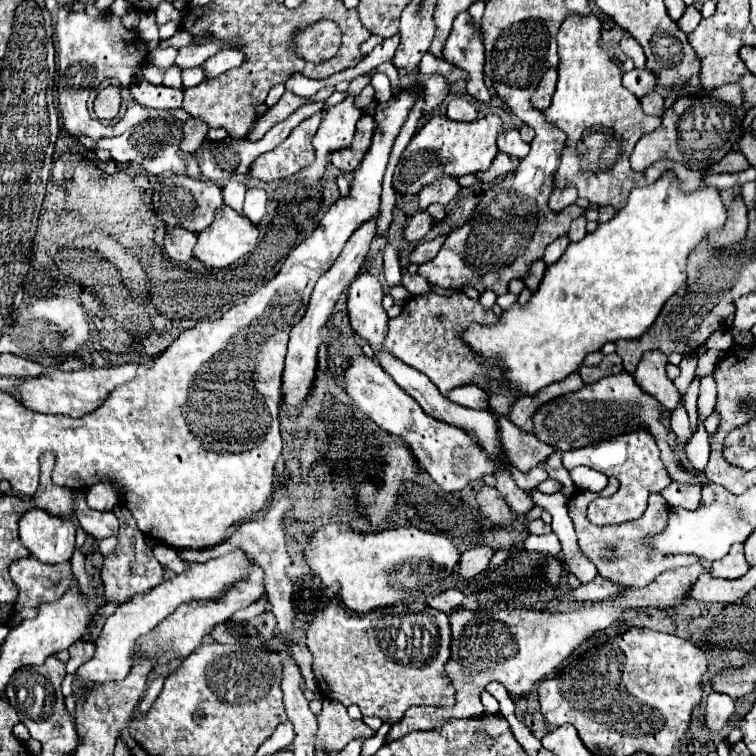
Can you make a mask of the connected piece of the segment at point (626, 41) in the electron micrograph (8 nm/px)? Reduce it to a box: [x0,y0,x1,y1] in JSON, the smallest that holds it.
[620,33,646,69]

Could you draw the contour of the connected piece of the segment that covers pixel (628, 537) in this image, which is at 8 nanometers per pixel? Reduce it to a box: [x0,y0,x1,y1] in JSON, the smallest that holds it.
[568,477,706,587]

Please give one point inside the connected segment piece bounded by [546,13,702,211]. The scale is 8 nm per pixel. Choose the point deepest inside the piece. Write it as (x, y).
(603, 121)

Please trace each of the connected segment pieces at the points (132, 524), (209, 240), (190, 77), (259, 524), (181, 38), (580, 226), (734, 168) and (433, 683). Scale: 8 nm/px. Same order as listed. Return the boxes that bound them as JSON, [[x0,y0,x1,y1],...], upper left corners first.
[[102,503,164,603],[194,205,258,269],[181,66,206,88],[178,497,294,637],[159,29,196,49],[568,217,586,241],[706,151,750,173],[306,603,454,723]]

